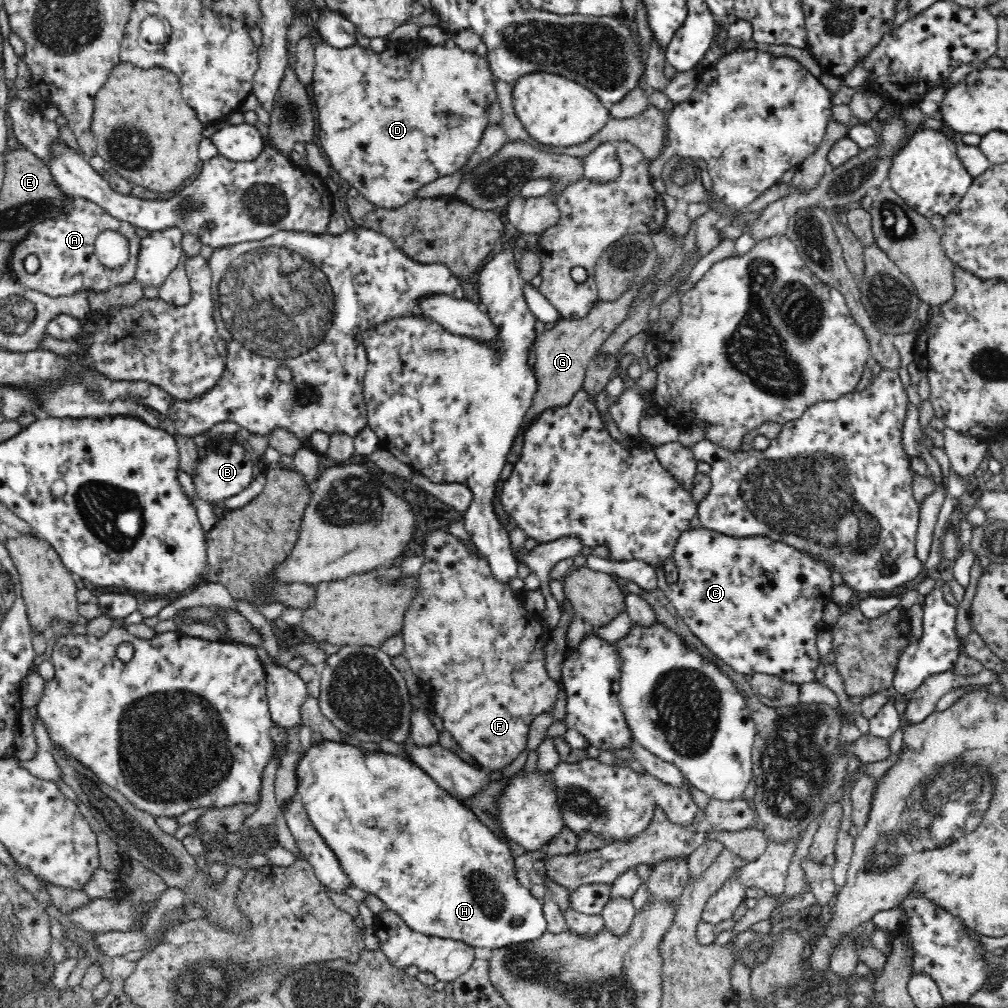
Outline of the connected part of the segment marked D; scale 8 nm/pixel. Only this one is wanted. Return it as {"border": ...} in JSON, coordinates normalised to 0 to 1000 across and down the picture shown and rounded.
{"border":[[[315,38],[312,51],[311,83],[308,85],[308,91],[313,109],[315,109],[314,142],[335,175],[341,177],[348,187],[352,187],[367,202],[383,208],[395,208],[397,204],[411,198],[415,188],[421,187],[423,183],[435,179],[438,175],[444,175],[444,173],[457,172],[470,148],[476,143],[480,128],[484,125],[482,106],[487,104],[488,100],[492,100],[492,92],[489,88],[490,77],[486,71],[483,58],[481,58],[482,53],[464,54],[447,43],[431,46],[417,39],[405,43],[389,42],[389,44],[385,44],[385,48],[375,53],[368,47],[359,47],[356,44],[337,50]]]}

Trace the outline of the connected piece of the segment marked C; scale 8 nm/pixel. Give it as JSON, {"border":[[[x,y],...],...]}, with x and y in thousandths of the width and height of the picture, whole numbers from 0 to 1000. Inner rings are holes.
{"border":[[[684,527],[672,534],[664,556],[671,563],[671,571],[661,571],[653,559],[652,582],[674,609],[677,620],[683,621],[708,651],[737,670],[765,669],[794,680],[811,675],[810,664],[813,650],[811,629],[813,625],[823,623],[815,617],[815,605],[825,596],[827,581],[823,576],[822,562],[779,538],[768,538],[762,533],[726,534],[716,530]]]}

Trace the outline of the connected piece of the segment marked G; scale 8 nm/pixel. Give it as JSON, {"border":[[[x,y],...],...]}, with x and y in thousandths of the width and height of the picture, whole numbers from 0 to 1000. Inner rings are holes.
{"border":[[[641,276],[635,283],[629,283],[610,300],[596,300],[590,303],[590,306],[579,316],[563,317],[556,316],[551,320],[547,327],[533,330],[531,339],[531,371],[534,375],[534,389],[530,393],[530,399],[525,405],[520,415],[516,430],[502,453],[503,459],[509,461],[515,455],[519,441],[519,427],[533,414],[537,409],[550,403],[562,403],[569,395],[569,391],[576,387],[580,372],[586,357],[594,348],[594,343],[607,331],[610,323],[623,313],[623,308],[633,292],[633,287],[643,280]]]}

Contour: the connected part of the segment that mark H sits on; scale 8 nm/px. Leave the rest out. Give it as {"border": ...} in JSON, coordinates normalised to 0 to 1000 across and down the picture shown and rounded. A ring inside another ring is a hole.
{"border":[[[320,734],[319,736],[310,736],[308,743],[300,750],[300,754],[296,755],[294,771],[296,772],[295,789],[299,792],[309,817],[321,832],[321,836],[333,848],[339,865],[345,870],[347,877],[362,885],[363,888],[374,889],[385,903],[392,905],[409,923],[428,930],[446,931],[461,935],[468,940],[484,940],[484,942],[529,934],[543,924],[538,896],[536,893],[532,893],[528,886],[514,874],[511,851],[504,835],[486,824],[486,821],[474,813],[468,803],[464,802],[459,795],[450,792],[440,782],[437,782],[414,758],[401,751],[379,745],[361,745],[355,740],[349,740],[338,734]]]}

